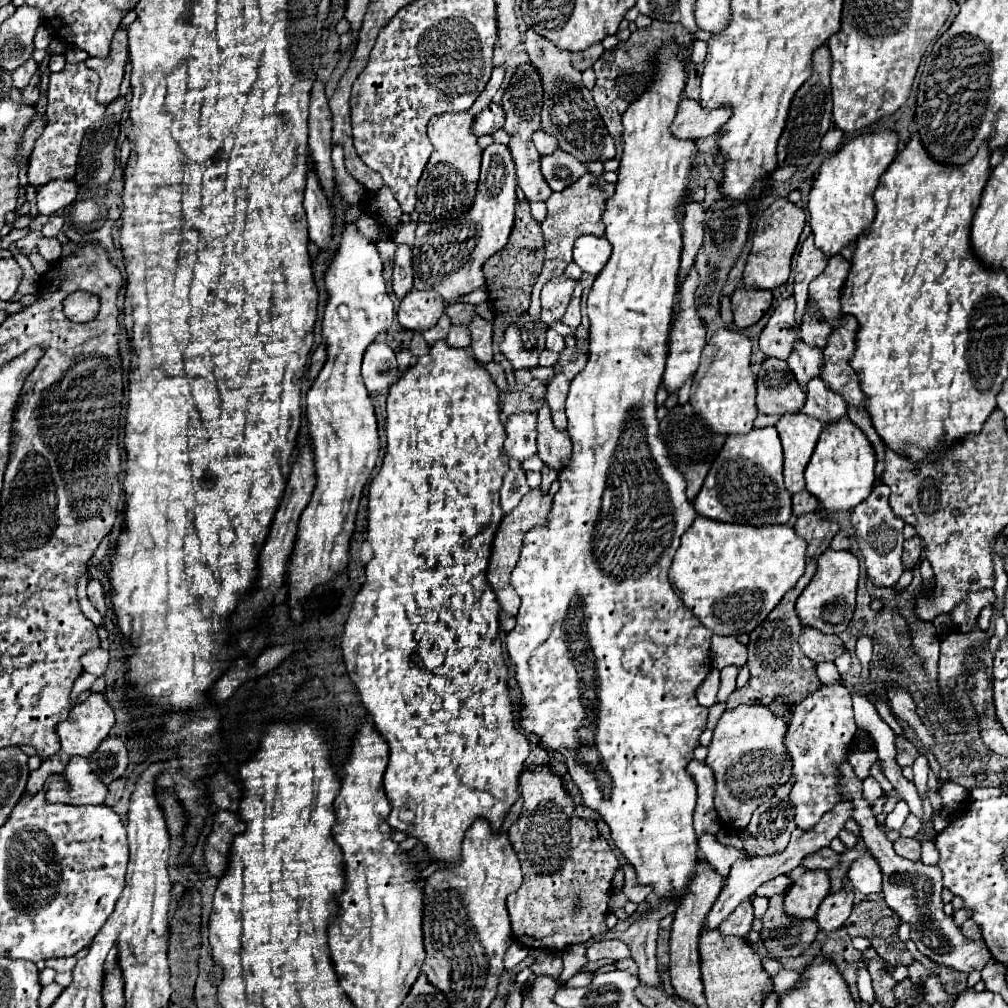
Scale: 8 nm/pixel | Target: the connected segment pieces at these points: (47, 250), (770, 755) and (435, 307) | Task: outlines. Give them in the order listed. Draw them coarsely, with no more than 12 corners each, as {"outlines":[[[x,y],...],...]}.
{"outlines":[[[43,238],[37,250],[53,264],[61,258],[59,240]],[[761,704],[717,722],[705,762],[725,828],[791,778],[787,724]],[[411,290],[399,306],[403,328],[425,332],[447,302],[429,290]]]}

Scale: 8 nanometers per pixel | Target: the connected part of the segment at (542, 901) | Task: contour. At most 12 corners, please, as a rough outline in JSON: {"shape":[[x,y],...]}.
{"shape":[[549,766],[509,830],[525,948],[607,932],[619,860]]}

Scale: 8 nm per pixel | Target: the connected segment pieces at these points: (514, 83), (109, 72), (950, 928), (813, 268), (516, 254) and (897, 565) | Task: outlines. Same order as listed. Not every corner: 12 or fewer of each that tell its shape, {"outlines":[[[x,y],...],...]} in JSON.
{"outlines":[[[521,64],[503,94],[503,130],[517,182],[529,202],[553,194],[531,134],[539,130],[543,86]],[[127,30],[113,36],[109,58],[87,58],[101,78],[97,102],[117,98],[127,56]],[[843,762],[843,802],[883,870],[883,898],[935,964],[983,970],[991,952],[943,912],[941,870],[899,858]],[[805,240],[795,270],[795,341],[807,304],[809,282],[827,266],[827,256]],[[517,202],[507,246],[483,266],[495,308],[493,350],[505,328],[529,308],[543,268],[541,224],[529,202]],[[877,484],[851,516],[867,574],[895,586],[903,574],[905,522]]]}

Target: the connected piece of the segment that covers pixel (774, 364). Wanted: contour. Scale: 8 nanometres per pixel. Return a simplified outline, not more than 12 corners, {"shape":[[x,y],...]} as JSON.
{"shape":[[785,360],[757,374],[761,414],[799,412],[805,394]]}

